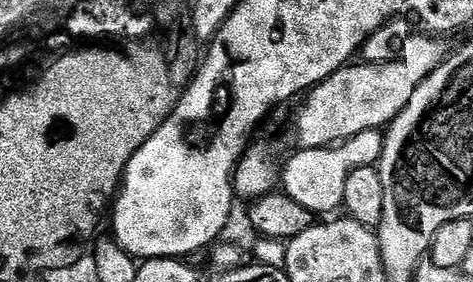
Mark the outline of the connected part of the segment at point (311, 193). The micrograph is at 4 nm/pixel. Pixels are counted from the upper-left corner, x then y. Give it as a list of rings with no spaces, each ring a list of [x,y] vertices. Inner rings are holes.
[[[381,128],[362,130],[350,139],[328,147],[304,147],[284,163],[284,183],[296,192],[311,212],[334,211],[344,203],[344,189],[354,167],[365,163],[377,164],[382,157],[385,132]]]

